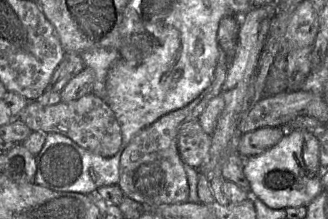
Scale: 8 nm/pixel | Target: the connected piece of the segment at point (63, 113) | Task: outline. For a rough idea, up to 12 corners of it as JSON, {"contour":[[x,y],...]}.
{"contour":[[94,93],[29,101],[16,117],[105,158],[122,143],[114,112]]}

